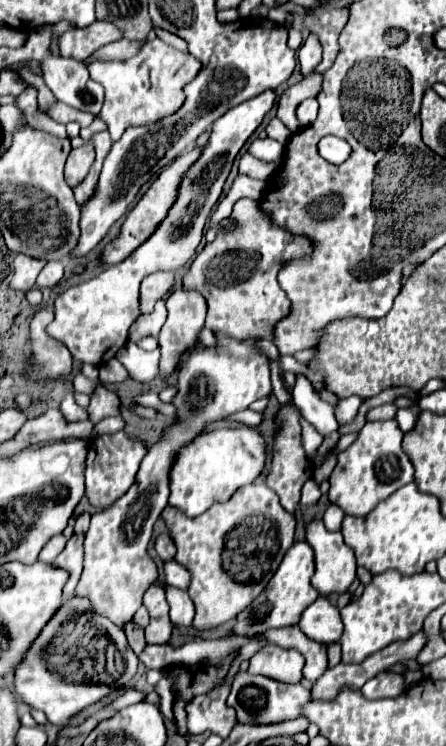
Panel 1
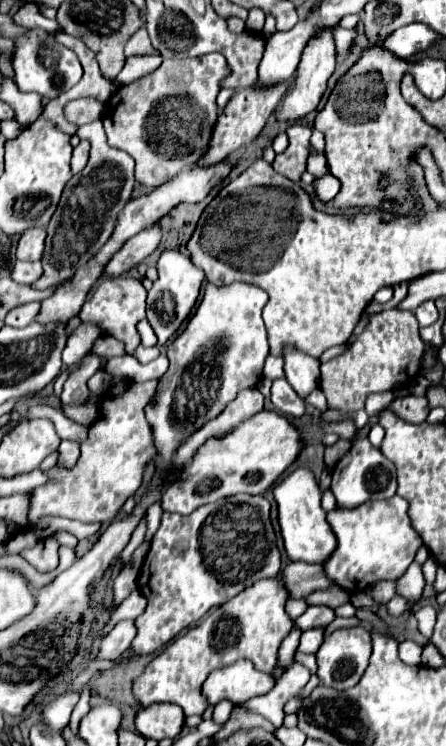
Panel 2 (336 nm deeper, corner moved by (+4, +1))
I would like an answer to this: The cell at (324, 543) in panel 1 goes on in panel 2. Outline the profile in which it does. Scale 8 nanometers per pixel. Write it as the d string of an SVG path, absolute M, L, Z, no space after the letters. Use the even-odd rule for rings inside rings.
M298 467L290 475L286 475L274 489L274 499L278 503L278 523L280 533L284 539L284 549L290 561L304 561L304 563L324 563L332 555L336 539L332 537L332 529L328 529L326 513L320 507L322 491L310 469Z

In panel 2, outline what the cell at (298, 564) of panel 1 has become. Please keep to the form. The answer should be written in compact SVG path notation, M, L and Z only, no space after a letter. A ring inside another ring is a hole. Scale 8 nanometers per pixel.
M274 577L256 581L228 603L212 609L196 627L168 645L134 681L134 693L140 705L174 703L184 709L184 715L202 715L208 703L200 697L200 685L212 671L228 667L238 659L250 659L258 671L272 673L278 647L294 629L292 619L284 611L286 599L288 591L282 579Z

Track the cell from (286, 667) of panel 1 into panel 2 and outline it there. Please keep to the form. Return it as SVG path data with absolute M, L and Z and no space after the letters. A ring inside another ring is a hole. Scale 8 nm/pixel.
M236 661L230 667L210 673L202 685L202 695L208 699L208 705L216 705L222 699L238 705L252 697L266 695L274 685L272 675L258 673L250 661Z

